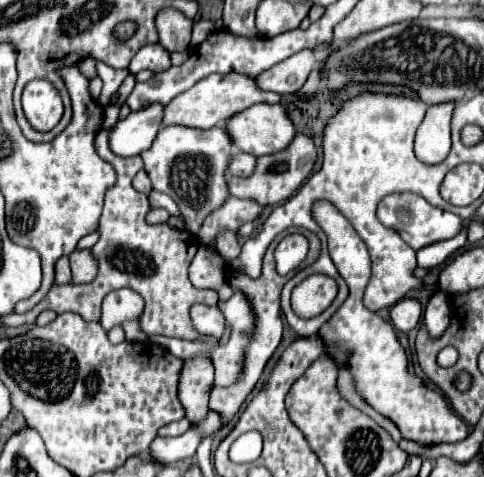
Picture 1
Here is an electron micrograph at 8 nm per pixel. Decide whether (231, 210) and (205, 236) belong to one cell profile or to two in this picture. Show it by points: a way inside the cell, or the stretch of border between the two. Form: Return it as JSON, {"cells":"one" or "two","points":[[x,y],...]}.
{"cells":"one","points":[[215,219]]}

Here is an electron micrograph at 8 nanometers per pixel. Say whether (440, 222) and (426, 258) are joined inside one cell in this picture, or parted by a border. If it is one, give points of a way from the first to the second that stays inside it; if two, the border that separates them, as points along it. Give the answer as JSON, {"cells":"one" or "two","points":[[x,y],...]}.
{"cells":"two","points":[[416,251],[429,244],[448,240],[456,236],[461,229],[462,220]]}

